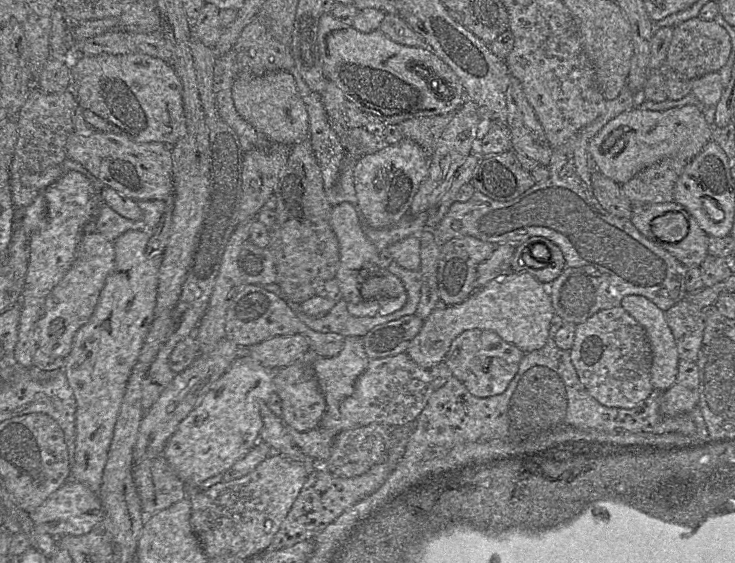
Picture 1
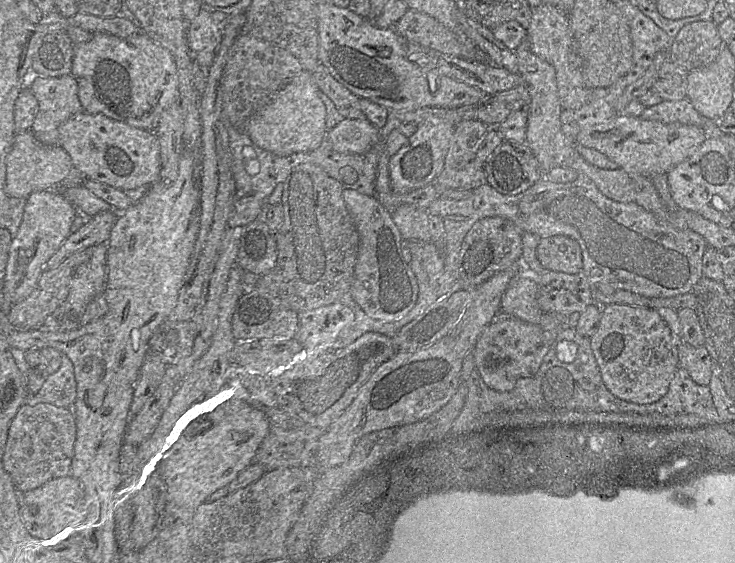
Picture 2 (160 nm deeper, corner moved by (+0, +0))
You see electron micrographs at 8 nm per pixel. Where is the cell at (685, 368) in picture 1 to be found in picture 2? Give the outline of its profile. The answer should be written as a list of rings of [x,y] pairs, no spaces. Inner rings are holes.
[[[685,342],[678,349],[679,366],[699,385],[709,385],[712,374],[711,357],[705,346],[694,347]]]

